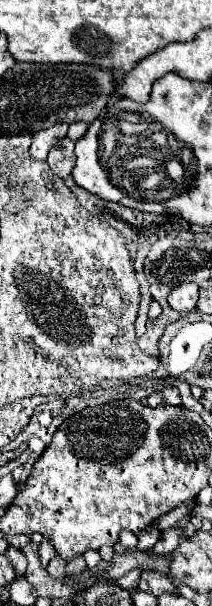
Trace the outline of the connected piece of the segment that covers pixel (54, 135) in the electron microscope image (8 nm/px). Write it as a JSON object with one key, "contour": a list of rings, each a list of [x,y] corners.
{"contour":[[[61,122],[61,124],[55,124],[55,126],[51,126],[51,128],[45,128],[45,130],[35,132],[35,134],[33,134],[33,144],[31,144],[31,148],[29,148],[31,158],[33,158],[33,160],[45,160],[47,154],[49,154],[49,150],[51,150],[61,138],[65,138],[67,128],[69,128],[69,124]]]}

